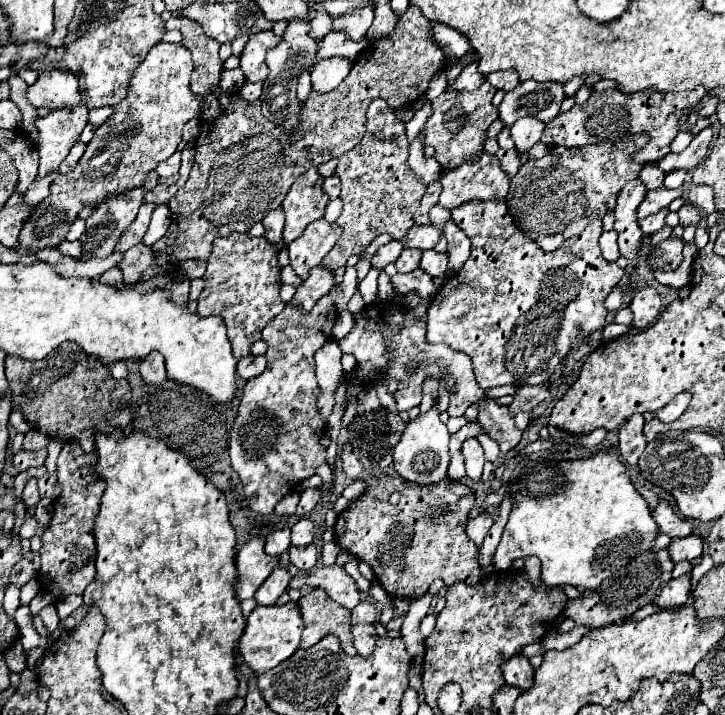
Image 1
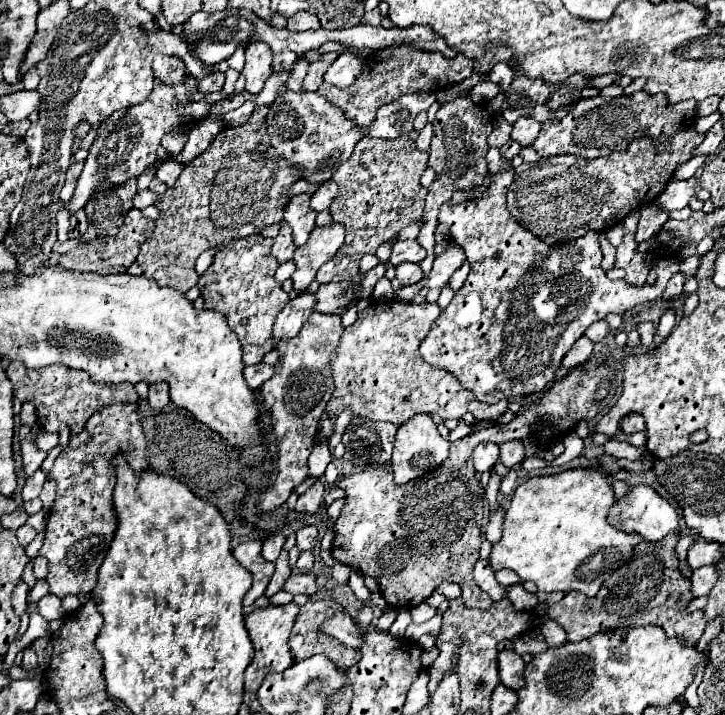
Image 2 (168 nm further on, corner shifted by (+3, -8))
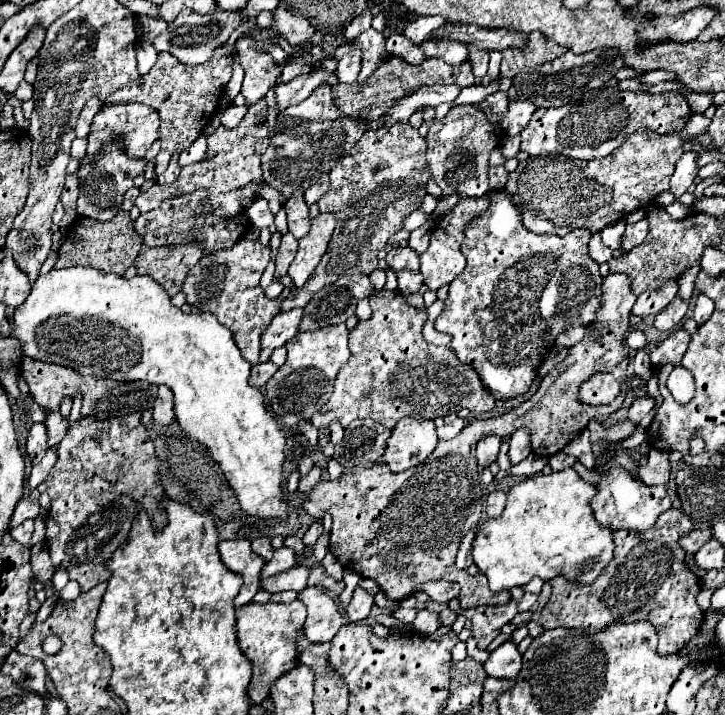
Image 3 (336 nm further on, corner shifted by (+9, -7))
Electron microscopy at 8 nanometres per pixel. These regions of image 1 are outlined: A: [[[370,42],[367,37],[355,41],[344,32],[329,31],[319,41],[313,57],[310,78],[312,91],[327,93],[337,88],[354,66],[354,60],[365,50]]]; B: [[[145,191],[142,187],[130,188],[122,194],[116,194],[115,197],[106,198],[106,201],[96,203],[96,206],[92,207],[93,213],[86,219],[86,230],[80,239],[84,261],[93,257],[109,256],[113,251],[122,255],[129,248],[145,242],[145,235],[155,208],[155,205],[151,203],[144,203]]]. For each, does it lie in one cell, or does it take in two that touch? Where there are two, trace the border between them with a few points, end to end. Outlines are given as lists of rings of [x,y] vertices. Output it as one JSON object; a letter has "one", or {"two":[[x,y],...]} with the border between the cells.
{"A":{"two":[[353,60],[348,57],[335,55],[319,60],[312,65]]},"B":{"two":[[144,203],[138,208],[133,221],[118,238],[115,244],[116,250]]}}

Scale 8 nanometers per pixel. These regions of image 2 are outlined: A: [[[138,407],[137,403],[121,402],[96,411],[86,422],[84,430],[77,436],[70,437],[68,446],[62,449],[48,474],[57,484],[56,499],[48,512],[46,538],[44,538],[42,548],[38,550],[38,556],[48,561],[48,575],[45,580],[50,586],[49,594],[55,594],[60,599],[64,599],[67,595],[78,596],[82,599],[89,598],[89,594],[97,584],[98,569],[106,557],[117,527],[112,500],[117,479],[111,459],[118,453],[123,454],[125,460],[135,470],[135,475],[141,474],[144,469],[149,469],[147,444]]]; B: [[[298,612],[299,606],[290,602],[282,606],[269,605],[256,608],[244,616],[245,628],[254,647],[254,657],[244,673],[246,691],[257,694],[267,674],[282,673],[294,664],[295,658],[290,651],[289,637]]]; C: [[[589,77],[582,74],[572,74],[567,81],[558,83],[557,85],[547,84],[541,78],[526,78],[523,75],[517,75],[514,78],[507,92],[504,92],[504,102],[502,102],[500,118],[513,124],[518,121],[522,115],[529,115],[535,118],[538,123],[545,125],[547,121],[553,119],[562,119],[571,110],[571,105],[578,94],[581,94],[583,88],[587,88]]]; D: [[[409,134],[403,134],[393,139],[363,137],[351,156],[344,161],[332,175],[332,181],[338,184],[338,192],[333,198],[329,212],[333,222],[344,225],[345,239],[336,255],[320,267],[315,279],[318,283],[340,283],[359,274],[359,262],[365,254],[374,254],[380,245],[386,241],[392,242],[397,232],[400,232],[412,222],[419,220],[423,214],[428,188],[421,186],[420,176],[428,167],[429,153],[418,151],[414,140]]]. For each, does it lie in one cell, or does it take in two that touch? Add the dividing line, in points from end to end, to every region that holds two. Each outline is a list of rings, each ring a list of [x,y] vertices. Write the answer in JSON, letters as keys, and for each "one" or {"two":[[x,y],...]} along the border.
{"A":"one","B":"one","C":"one","D":"one"}

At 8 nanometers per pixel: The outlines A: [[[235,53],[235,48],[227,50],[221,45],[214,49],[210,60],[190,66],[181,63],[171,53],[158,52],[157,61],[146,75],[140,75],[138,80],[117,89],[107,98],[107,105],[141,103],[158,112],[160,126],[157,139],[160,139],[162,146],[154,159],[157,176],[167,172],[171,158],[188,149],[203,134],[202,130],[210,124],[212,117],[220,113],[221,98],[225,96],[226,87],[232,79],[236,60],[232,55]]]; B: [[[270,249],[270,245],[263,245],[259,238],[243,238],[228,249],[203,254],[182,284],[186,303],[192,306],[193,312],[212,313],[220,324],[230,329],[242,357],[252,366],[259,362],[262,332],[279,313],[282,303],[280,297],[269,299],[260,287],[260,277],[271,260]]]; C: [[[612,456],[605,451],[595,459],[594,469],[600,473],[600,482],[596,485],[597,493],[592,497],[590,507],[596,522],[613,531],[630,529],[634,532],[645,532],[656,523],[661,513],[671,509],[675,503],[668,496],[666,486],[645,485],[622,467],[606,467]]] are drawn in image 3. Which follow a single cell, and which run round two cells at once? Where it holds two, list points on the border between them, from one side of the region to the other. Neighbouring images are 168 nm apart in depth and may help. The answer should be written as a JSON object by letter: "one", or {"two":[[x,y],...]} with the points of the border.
{"A":"one","B":"one","C":"one"}

